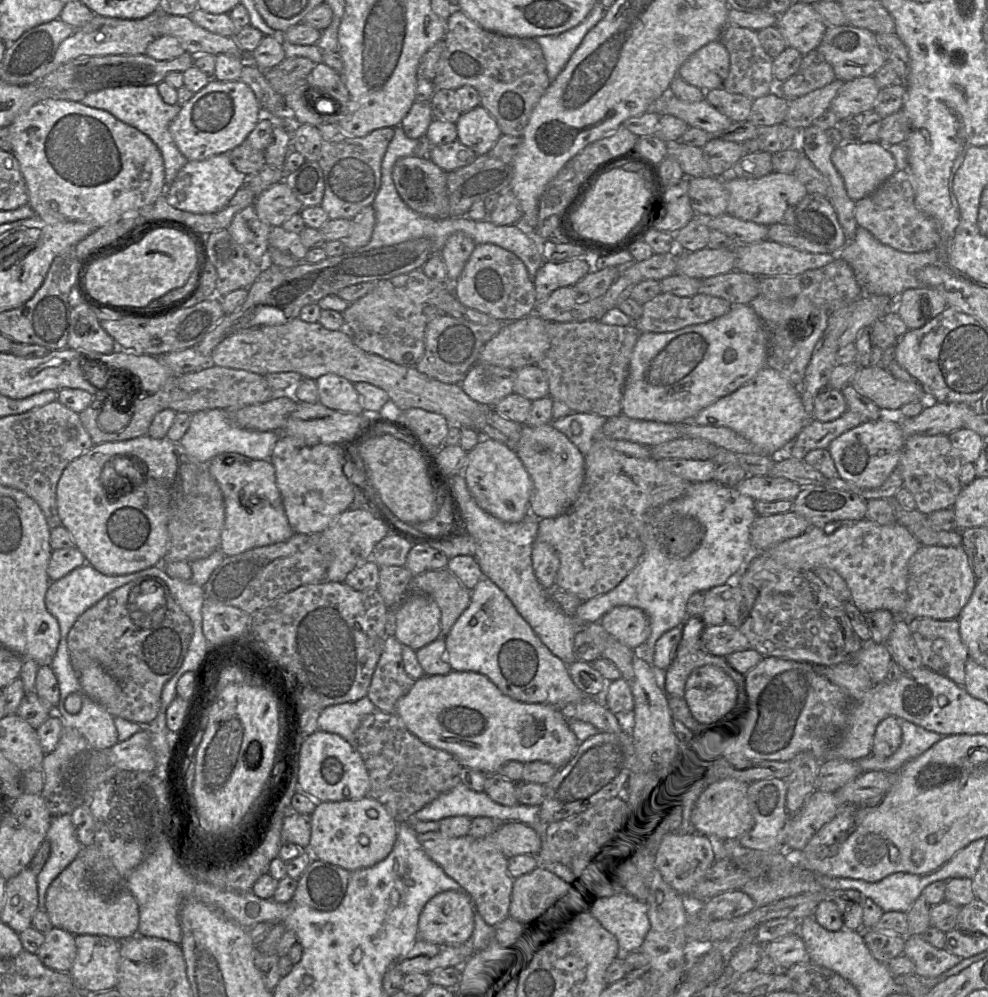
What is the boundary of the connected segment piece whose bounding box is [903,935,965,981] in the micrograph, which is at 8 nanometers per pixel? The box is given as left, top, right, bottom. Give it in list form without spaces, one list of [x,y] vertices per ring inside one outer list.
[[[920,935],[905,936],[903,955],[914,963],[914,975],[924,981],[940,976],[965,959],[945,949],[937,949]]]

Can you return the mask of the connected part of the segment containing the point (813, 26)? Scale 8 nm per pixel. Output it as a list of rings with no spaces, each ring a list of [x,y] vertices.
[[[793,1],[775,25],[787,47],[795,48],[802,55],[819,46],[828,27],[811,4],[801,1]]]

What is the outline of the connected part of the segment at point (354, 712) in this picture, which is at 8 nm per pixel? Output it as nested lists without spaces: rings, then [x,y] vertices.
[[[367,696],[355,702],[328,706],[320,712],[318,729],[338,734],[353,746],[355,730],[362,719],[375,709],[375,705]]]

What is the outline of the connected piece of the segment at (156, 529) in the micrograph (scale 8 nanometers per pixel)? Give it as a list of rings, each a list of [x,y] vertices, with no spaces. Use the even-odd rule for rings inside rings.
[[[143,435],[125,441],[109,441],[94,445],[91,449],[68,464],[61,474],[56,489],[58,515],[61,520],[61,524],[70,533],[75,547],[78,548],[86,558],[87,564],[90,564],[104,575],[117,576],[138,572],[155,565],[160,565],[164,561],[164,556],[170,543],[168,521],[171,507],[171,488],[177,479],[180,462],[181,450],[179,449],[178,443],[174,443],[166,437],[162,439],[154,439],[148,435]],[[116,457],[127,458],[126,462],[122,462],[121,464],[121,468],[126,472],[125,476],[123,476],[122,473],[118,473],[115,469],[113,459]]]

